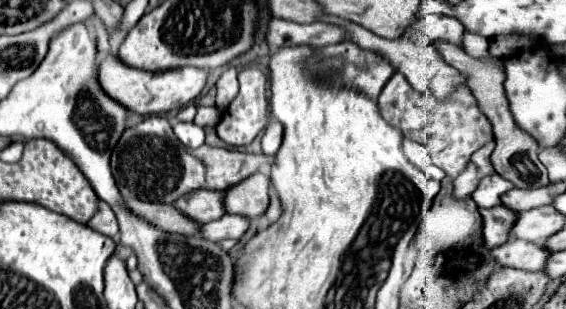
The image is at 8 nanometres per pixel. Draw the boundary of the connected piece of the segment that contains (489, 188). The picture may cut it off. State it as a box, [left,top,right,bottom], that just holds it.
[472,175,514,209]

